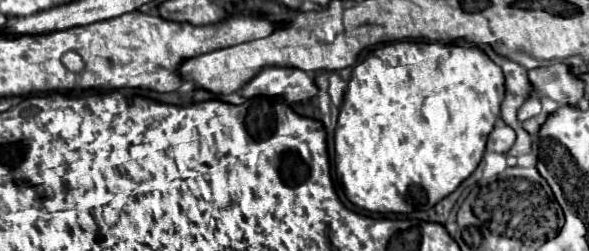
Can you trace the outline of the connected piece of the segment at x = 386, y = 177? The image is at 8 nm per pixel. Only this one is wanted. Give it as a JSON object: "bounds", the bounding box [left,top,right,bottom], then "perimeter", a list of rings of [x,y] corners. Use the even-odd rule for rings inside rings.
{"bounds":[334,42,502,214],"perimeter":[[[394,42],[370,50],[352,70],[334,134],[336,172],[346,198],[374,214],[408,214],[424,206],[432,208],[476,170],[486,138],[500,116],[502,100],[502,70],[478,46]]]}

